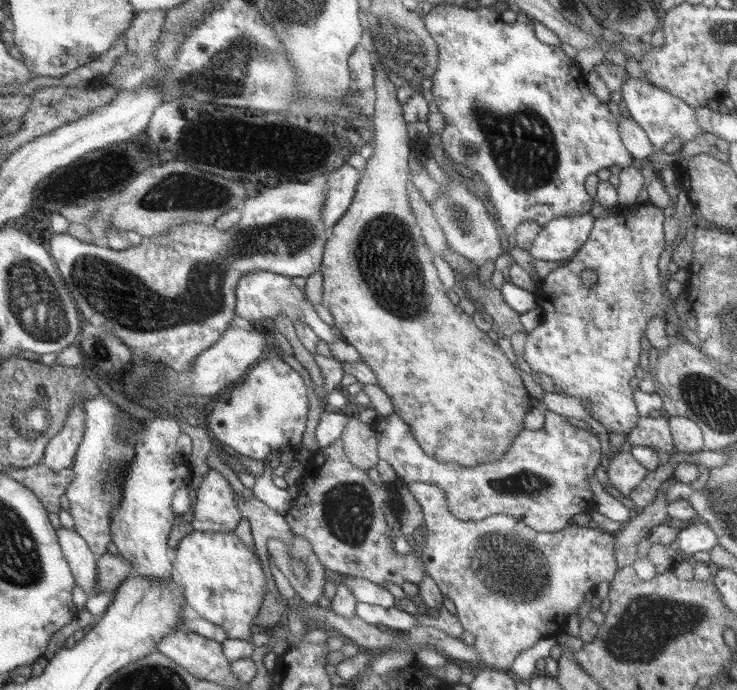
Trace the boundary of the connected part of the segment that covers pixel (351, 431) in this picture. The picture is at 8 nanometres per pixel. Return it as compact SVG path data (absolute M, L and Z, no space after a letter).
M358 416L347 420L340 439L351 462L360 470L372 470L379 463L376 435L372 425L360 421Z

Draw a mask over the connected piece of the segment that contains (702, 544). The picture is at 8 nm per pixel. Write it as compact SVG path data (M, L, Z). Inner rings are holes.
M698 521L677 532L674 546L682 557L691 558L695 552L712 550L718 544L718 535L704 521Z

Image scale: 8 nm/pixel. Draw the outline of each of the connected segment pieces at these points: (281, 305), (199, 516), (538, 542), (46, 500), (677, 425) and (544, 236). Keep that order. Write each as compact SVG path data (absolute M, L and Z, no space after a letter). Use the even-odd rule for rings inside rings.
M250 272L239 278L235 286L235 297L238 299L235 306L235 314L238 314L249 322L265 325L272 323L276 316L288 316L294 324L297 320L307 324L320 339L328 343L341 339L341 332L337 328L330 328L326 322L318 318L318 314L312 310L312 306L304 300L302 290L292 282L291 277L285 277L274 272Z
M209 469L204 476L200 487L196 492L196 505L193 509L194 519L192 520L192 528L194 531L227 533L233 532L238 526L238 522L242 520L240 506L237 503L234 489L230 482L215 469Z
M424 482L407 483L421 506L423 531L429 540L422 546L422 562L446 597L456 607L456 617L466 633L474 636L478 659L491 669L511 668L515 659L536 642L565 633L566 616L578 611L586 592L600 582L611 581L617 573L615 533L593 524L587 527L574 522L554 533L537 531L527 523L507 514L495 514L482 520L464 522L448 510L447 495L437 486Z
M41 462L39 465L29 467L14 467L8 469L4 474L31 488L49 512L58 513L61 509L60 496L67 492L69 485L72 485L76 477L76 470L70 465L53 471Z
M670 416L668 420L676 452L692 454L698 450L702 451L705 436L703 432L700 432L695 419Z
M590 213L555 218L544 225L528 253L534 260L565 263L582 249L594 224Z

